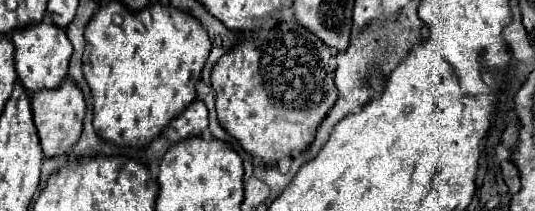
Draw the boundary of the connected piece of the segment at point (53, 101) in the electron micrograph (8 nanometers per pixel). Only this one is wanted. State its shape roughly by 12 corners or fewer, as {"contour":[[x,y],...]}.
{"contour":[[70,79],[30,97],[44,157],[68,153],[86,101]]}

